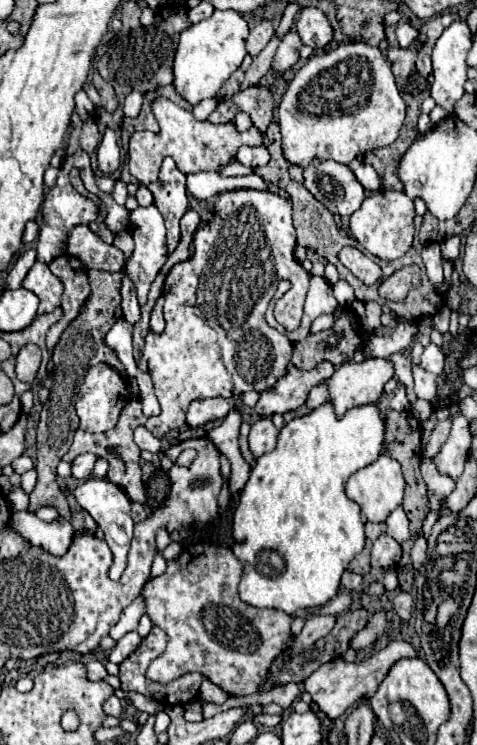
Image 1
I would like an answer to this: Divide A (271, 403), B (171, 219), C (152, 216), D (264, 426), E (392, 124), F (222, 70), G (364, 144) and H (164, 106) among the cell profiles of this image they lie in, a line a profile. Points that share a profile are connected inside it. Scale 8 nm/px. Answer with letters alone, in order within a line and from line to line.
A
B
C
D
E G
F
H

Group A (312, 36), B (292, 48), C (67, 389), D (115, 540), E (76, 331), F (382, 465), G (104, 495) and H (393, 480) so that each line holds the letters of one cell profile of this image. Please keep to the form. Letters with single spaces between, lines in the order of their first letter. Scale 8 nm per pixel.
A
B
C E
D G
F H

